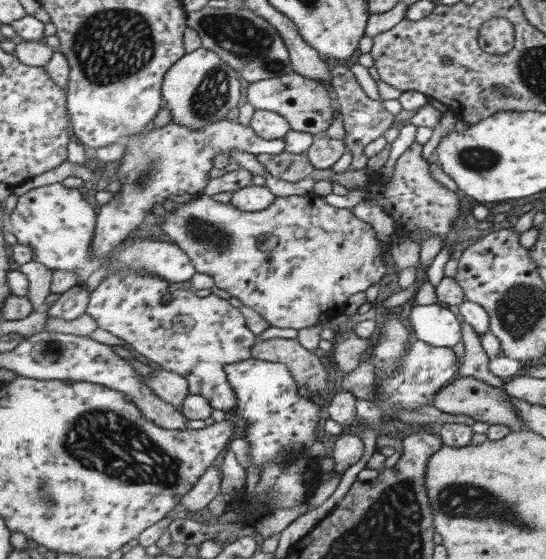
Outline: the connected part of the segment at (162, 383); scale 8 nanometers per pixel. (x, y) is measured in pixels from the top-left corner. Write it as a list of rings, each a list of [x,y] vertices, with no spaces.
[[[161,369],[153,370],[150,378],[143,377],[145,383],[167,403],[173,404],[180,412],[184,400],[190,394],[189,380],[176,371]]]

